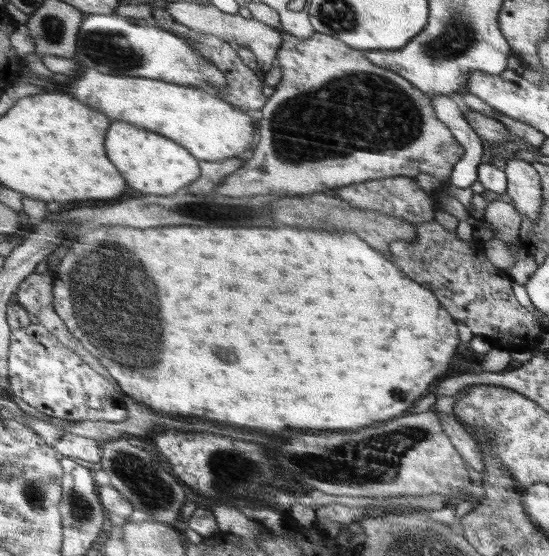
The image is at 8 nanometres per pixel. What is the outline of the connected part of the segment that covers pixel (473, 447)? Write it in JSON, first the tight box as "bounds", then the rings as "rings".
{"bounds":[434,410,484,474],"rings":[[[434,410],[439,413],[443,429],[450,435],[450,440],[455,444],[456,449],[464,456],[464,461],[477,473],[484,474],[484,461],[479,448],[479,443],[473,438],[472,434],[460,423],[455,416],[448,415],[440,410]]]}

